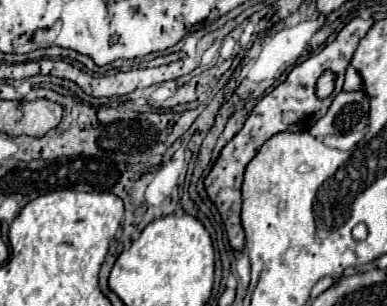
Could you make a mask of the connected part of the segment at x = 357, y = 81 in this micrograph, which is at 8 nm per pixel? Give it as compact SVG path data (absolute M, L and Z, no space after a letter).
M353 66L347 68L345 72L345 84L343 84L343 90L345 92L355 92L361 88L361 76L357 74L357 70Z

